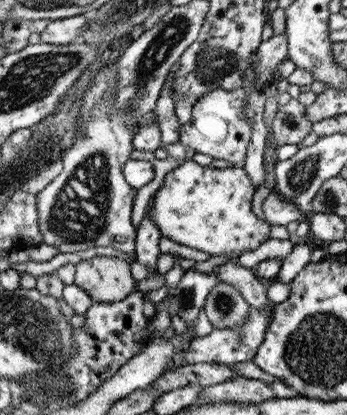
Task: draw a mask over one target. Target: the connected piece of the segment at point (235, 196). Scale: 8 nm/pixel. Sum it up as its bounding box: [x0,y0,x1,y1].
[147,161,270,259]

